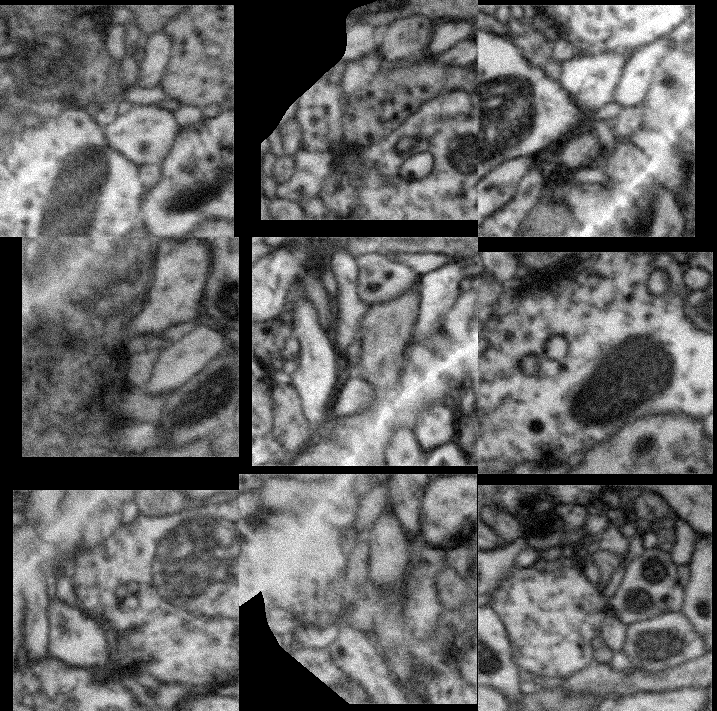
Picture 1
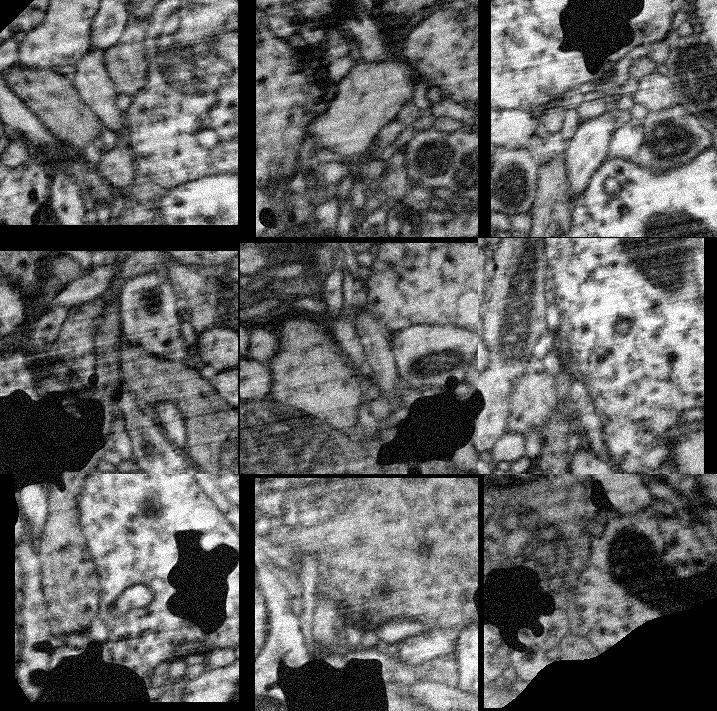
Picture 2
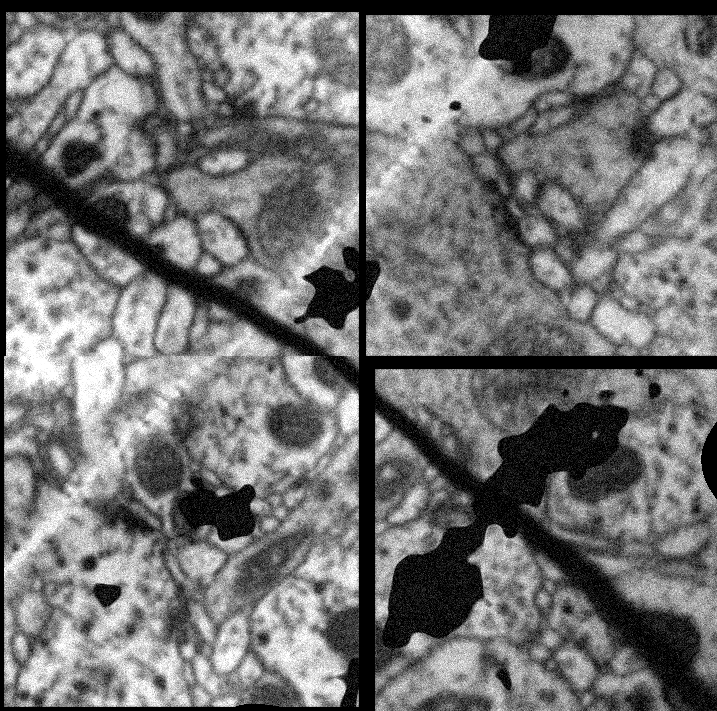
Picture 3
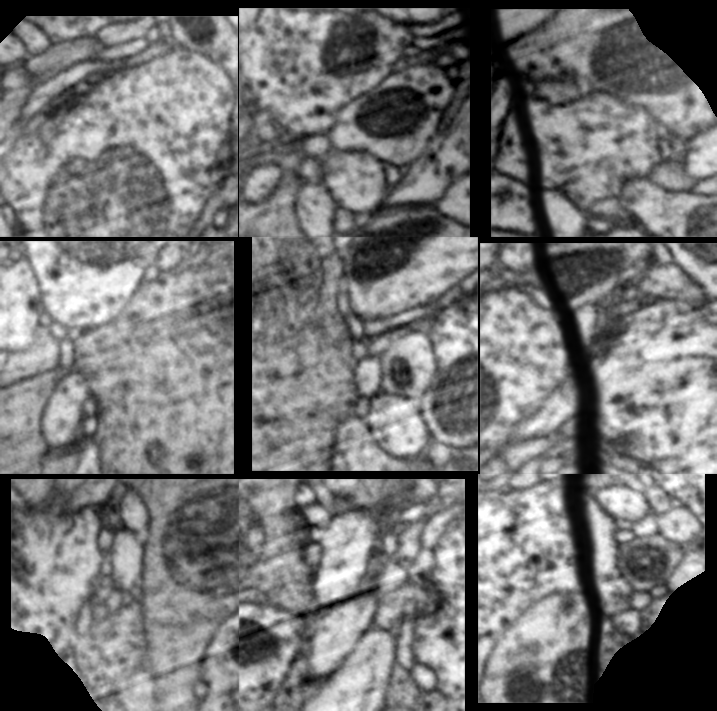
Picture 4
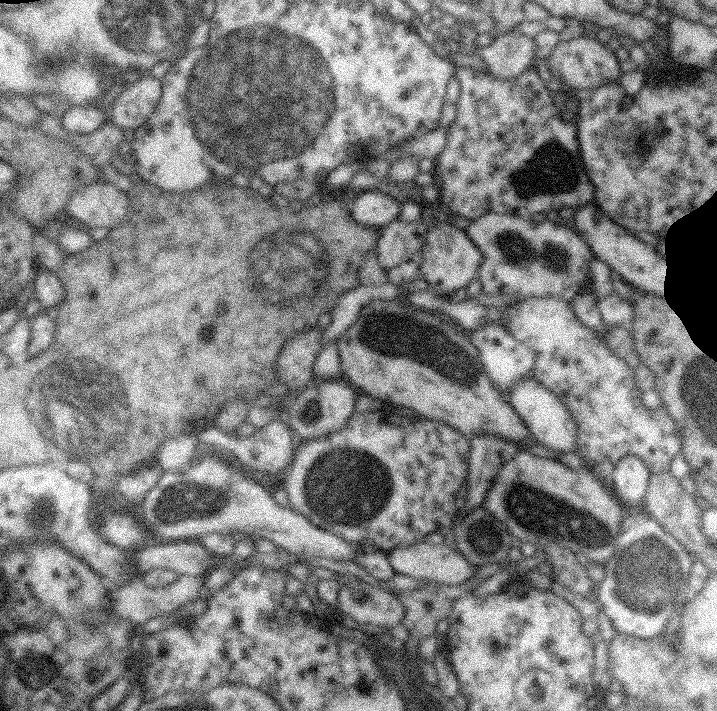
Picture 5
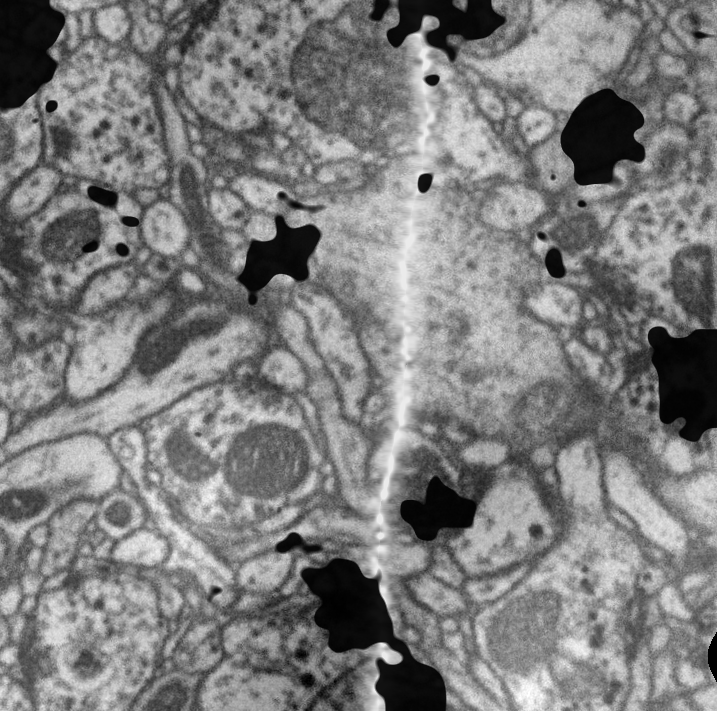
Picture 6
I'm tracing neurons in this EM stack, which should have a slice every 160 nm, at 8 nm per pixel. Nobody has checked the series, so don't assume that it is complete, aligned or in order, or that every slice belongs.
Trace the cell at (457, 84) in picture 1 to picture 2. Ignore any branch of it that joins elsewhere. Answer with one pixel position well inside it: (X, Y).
(70, 585)

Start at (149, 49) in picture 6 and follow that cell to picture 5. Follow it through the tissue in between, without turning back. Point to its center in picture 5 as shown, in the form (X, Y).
(509, 11)

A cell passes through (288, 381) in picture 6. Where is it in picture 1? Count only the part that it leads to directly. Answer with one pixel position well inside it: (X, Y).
(483, 646)

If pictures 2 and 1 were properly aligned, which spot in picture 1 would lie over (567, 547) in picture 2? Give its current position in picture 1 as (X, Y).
(80, 101)

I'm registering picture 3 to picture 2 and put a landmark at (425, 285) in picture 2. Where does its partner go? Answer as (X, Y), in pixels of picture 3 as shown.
(261, 419)

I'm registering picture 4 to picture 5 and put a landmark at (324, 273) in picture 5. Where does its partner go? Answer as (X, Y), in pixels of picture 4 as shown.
(298, 261)

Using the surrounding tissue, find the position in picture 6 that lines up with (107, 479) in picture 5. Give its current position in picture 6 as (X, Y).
(515, 482)

